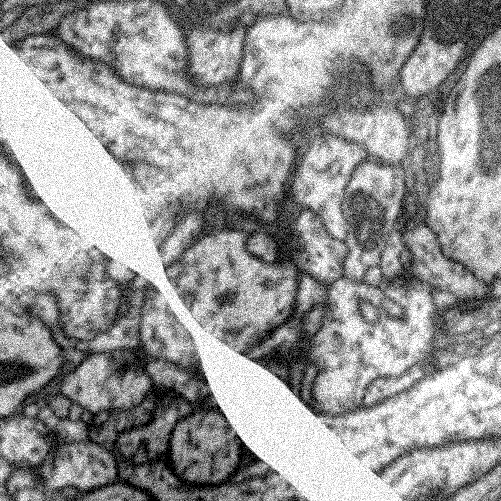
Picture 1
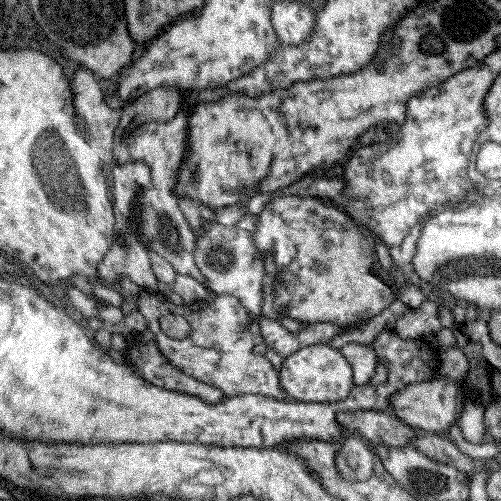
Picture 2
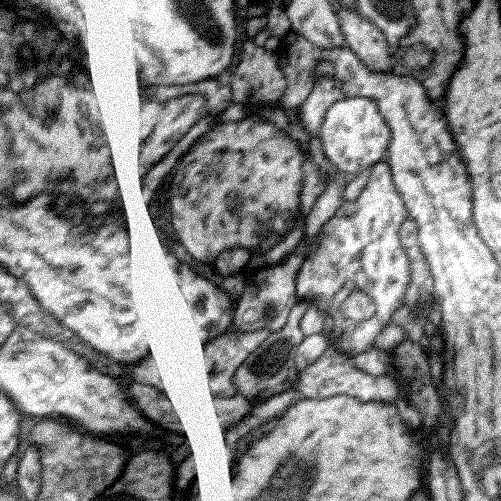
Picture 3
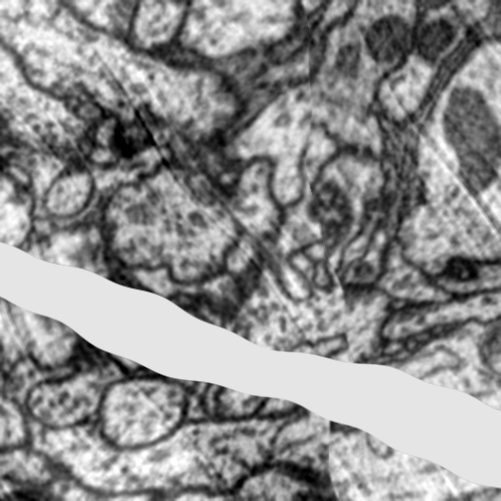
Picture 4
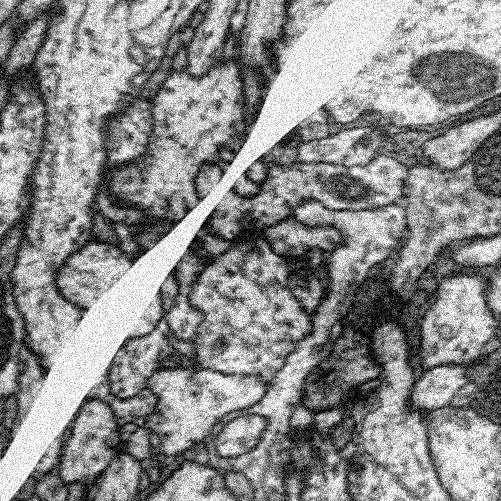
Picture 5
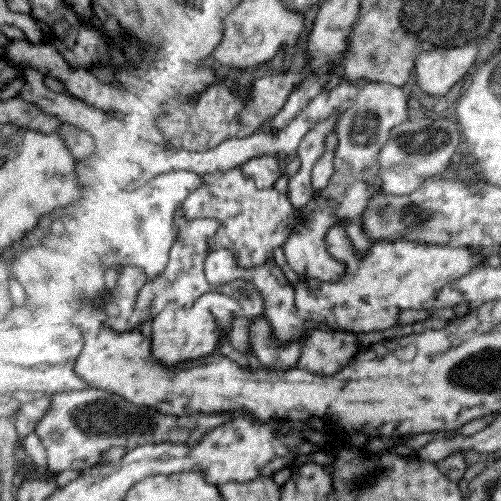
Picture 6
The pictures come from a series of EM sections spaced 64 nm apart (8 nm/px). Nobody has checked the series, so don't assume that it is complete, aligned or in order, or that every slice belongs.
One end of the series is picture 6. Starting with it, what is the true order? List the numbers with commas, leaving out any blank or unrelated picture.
6, 5, 4, 1, 3, 2

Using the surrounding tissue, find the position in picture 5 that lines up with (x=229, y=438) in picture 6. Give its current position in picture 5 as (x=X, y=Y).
(x=11, y=202)

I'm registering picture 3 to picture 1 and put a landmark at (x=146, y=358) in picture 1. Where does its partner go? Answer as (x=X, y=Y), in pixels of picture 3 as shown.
(x=251, y=117)

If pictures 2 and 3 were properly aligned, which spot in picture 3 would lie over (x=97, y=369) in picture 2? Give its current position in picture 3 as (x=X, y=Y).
(x=459, y=317)

